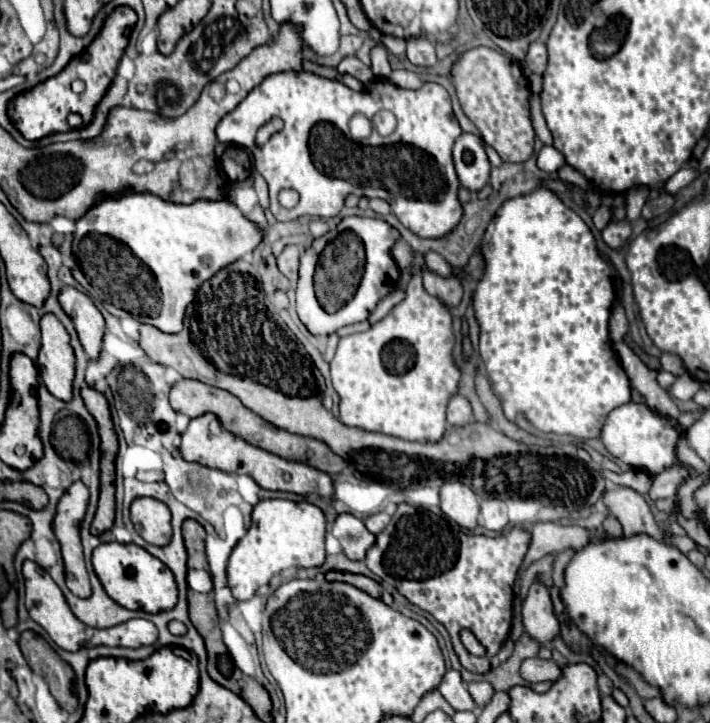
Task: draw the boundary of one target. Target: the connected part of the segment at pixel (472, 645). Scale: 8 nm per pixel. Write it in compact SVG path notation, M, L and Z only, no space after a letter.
M463 631L461 633L461 641L465 645L465 649L471 653L471 655L485 655L485 647L479 643L479 639L473 635L471 631Z

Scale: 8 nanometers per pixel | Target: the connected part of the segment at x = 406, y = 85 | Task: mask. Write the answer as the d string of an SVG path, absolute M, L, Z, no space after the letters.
M395 69L389 75L389 81L395 83L397 87L403 87L403 89L419 89L421 87L419 75L413 71L407 71L407 69Z

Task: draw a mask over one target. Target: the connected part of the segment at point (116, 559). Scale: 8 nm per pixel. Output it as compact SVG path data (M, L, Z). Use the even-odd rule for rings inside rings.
M101 543L93 551L93 569L107 595L125 609L143 609L147 613L159 613L173 609L177 603L177 585L173 573L157 557L153 557L135 543Z

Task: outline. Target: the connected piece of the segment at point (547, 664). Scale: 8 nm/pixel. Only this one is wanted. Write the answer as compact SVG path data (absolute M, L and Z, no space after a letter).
M531 657L531 659L523 659L519 665L519 673L525 681L529 683L539 683L543 679L555 681L559 677L559 669L553 661L545 661L541 657Z

